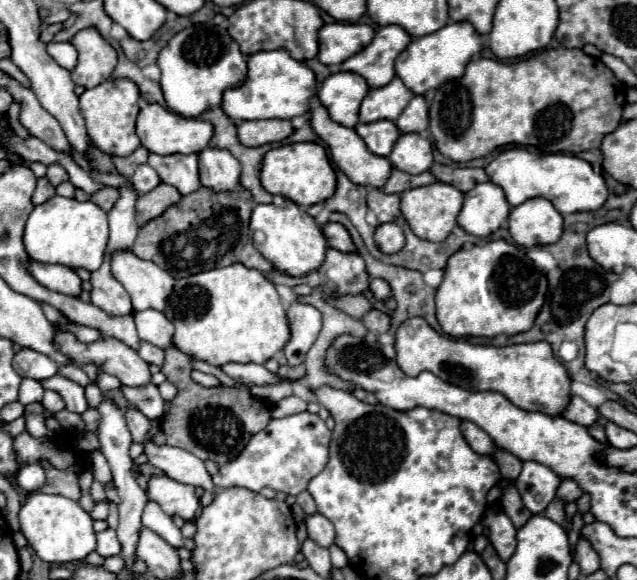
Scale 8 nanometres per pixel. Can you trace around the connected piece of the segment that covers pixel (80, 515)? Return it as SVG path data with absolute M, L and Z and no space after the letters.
M28 493L18 513L20 531L28 539L34 553L46 563L70 563L84 559L96 549L96 533L92 529L92 517L78 505L78 501L50 493Z

